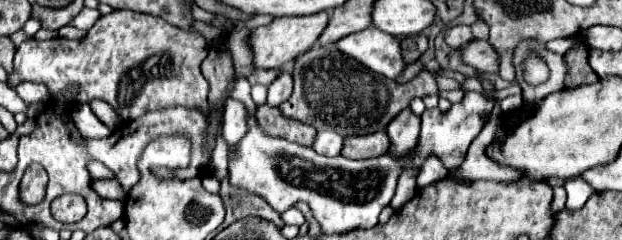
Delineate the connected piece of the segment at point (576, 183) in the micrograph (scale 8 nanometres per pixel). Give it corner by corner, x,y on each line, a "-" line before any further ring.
570,178
570,180
566,180
564,188
566,188
566,192
568,192
568,202
566,202
566,206
568,206
570,210
582,208
582,204
586,204
586,200
594,194
594,188
590,188
582,178

